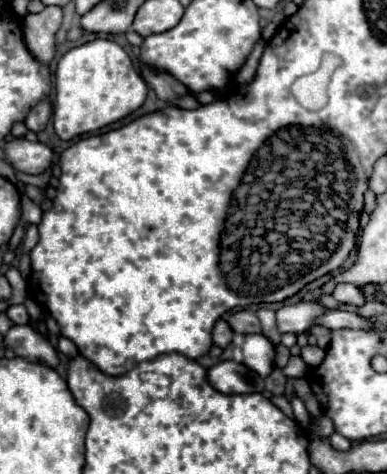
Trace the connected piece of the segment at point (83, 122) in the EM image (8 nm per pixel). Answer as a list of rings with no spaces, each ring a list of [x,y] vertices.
[[[93,39],[85,45],[73,47],[61,57],[55,71],[55,133],[63,141],[69,141],[121,121],[145,103],[147,91],[149,87],[141,79],[131,57],[117,43],[109,39]]]

